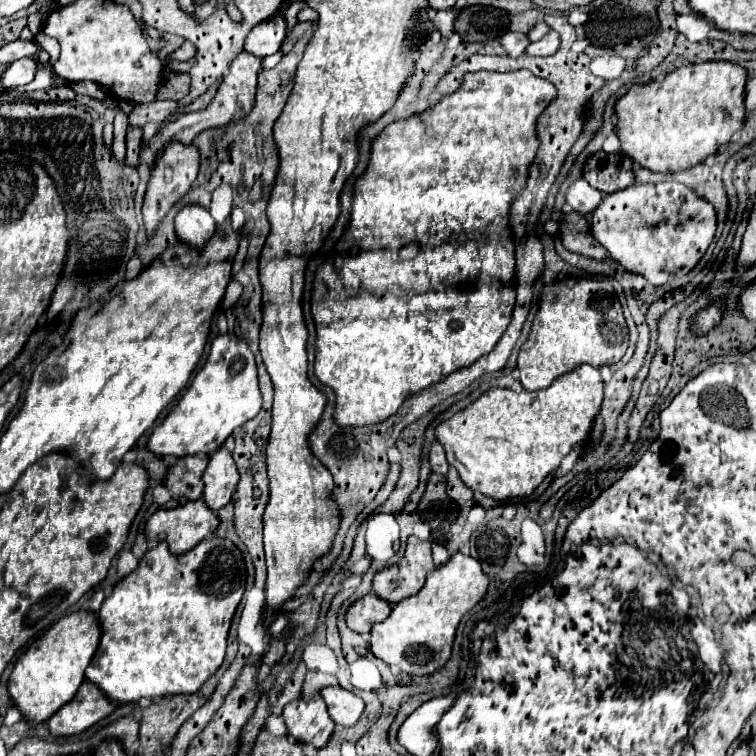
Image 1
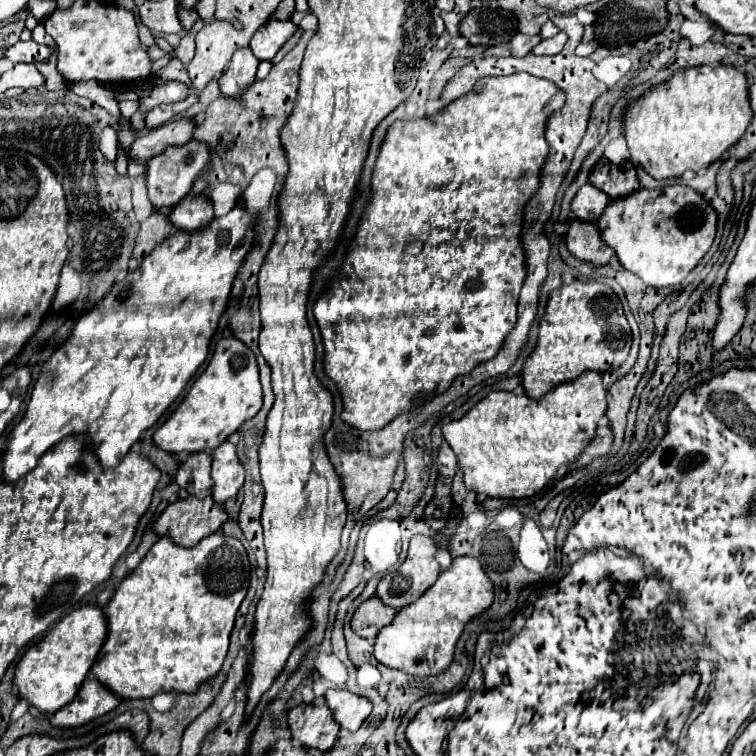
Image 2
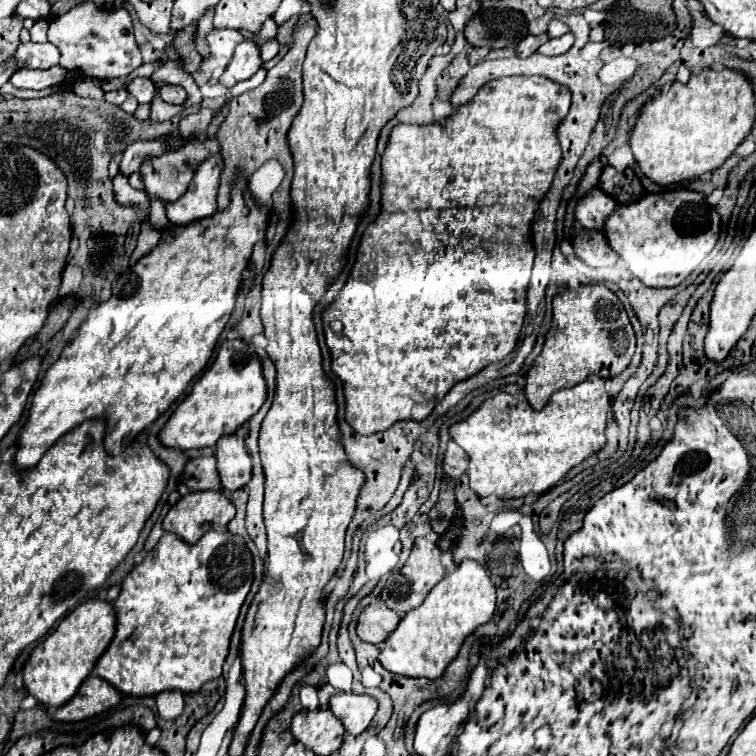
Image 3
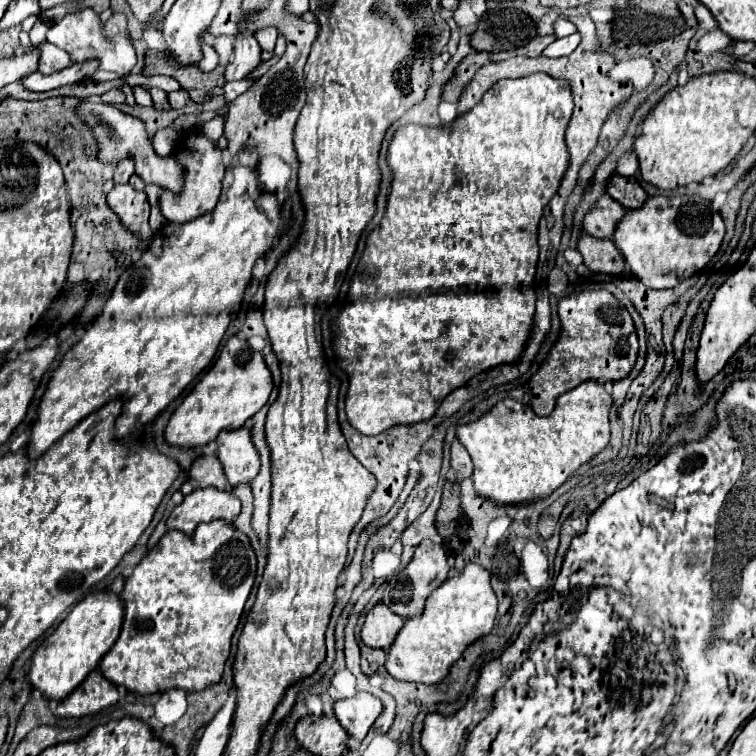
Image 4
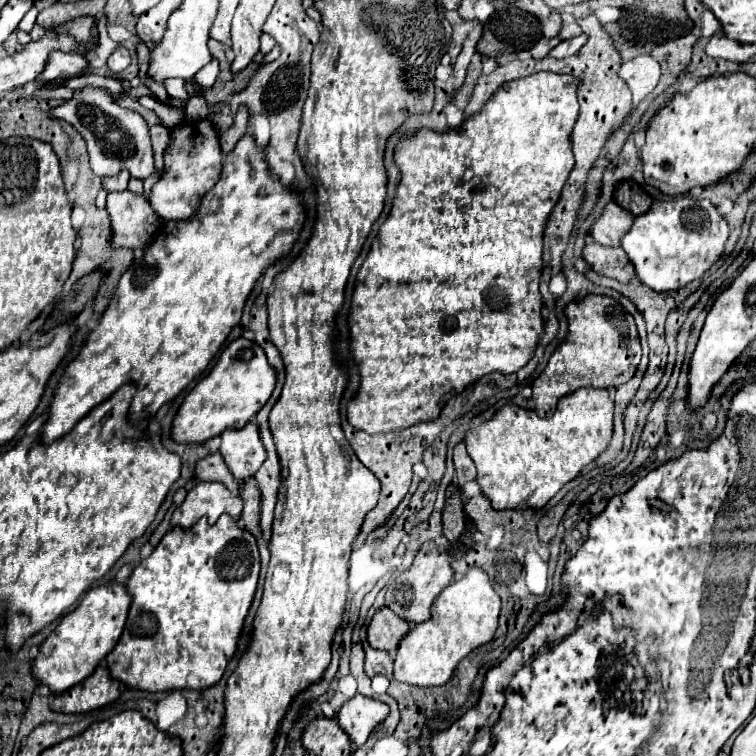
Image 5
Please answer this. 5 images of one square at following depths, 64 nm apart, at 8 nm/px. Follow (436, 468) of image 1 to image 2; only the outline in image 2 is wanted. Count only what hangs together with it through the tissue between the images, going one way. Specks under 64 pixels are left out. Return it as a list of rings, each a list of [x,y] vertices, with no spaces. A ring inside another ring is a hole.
[[[442,442],[440,448],[438,448],[436,466],[438,466],[438,472],[442,476],[450,476],[452,478],[458,472],[458,468],[456,468],[456,456],[452,456],[452,448],[448,448],[446,442]]]

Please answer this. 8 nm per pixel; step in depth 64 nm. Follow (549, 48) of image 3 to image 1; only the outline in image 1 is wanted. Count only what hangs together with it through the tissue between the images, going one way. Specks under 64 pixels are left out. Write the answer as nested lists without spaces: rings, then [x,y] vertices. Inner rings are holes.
[[[548,32],[544,38],[540,38],[538,42],[532,42],[526,48],[526,54],[530,56],[552,56],[552,52],[556,52],[556,48],[560,46],[560,40],[556,36],[556,32]]]

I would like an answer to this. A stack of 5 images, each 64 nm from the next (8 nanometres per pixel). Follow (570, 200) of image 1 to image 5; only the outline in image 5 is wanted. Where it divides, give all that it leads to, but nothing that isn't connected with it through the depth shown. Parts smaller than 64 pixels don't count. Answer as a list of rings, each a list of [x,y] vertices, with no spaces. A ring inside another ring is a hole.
[[[608,202],[604,212],[600,214],[600,218],[592,224],[590,236],[594,238],[594,242],[598,242],[602,246],[618,246],[620,236],[624,236],[624,232],[628,232],[632,220],[634,220],[634,216],[628,210],[620,208],[616,202]]]

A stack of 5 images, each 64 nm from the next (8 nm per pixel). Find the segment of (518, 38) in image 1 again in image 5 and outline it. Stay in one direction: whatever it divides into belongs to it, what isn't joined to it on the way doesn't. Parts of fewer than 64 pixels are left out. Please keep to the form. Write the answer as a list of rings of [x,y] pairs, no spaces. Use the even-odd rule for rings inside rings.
[[[540,38],[540,42],[530,48],[530,54],[534,58],[544,58],[544,56],[548,56],[548,50],[554,48],[558,42],[560,42],[560,38]]]

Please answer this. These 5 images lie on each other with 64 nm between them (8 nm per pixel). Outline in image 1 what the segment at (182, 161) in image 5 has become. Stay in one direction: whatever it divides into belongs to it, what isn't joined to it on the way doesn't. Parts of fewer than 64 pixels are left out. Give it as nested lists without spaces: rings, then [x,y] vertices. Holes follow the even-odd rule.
[[[188,204],[176,216],[176,234],[182,244],[190,248],[204,248],[216,232],[216,222],[202,206]]]

